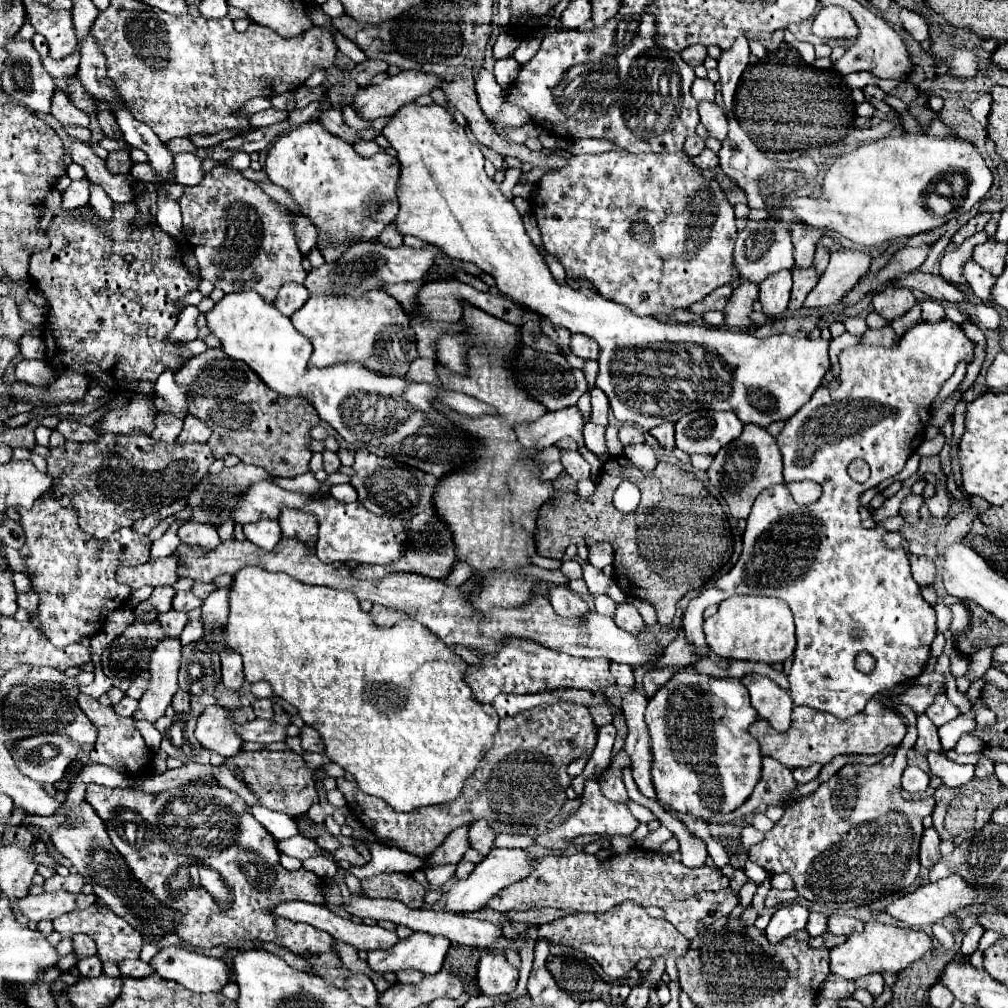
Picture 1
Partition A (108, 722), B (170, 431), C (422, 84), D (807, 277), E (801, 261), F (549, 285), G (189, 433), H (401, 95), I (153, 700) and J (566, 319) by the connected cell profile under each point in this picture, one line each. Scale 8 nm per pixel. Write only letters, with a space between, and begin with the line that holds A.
A
B
C H
D
E
F J
G
I

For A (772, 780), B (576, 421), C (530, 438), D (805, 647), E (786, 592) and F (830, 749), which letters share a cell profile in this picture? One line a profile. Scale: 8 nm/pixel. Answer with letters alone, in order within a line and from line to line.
A
B C
D E
F

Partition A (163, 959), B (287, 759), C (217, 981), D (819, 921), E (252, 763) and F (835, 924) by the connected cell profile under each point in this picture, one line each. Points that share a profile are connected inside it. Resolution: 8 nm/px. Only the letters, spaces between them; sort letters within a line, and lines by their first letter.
A C
B E
D
F

